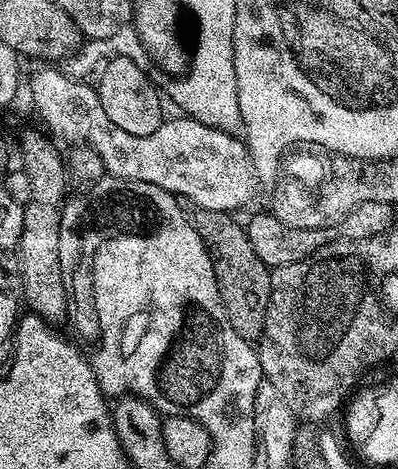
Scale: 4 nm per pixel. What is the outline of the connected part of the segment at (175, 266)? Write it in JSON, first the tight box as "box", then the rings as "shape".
{"box":[89,186,224,400],"shape":[[[160,186],[146,187],[146,192],[152,194],[152,200],[158,204],[164,220],[166,220],[166,240],[154,240],[154,242],[142,242],[140,248],[148,256],[120,256],[116,250],[120,250],[120,242],[108,242],[100,256],[95,256],[95,295],[98,302],[99,324],[102,324],[105,340],[100,344],[100,350],[89,360],[92,370],[96,374],[96,382],[100,386],[103,396],[117,398],[127,394],[139,396],[146,400],[148,392],[152,390],[152,374],[148,370],[148,364],[144,364],[144,358],[148,356],[160,356],[178,328],[180,314],[184,300],[196,300],[204,302],[210,312],[220,314],[220,308],[224,308],[224,302],[220,298],[218,283],[214,277],[214,263],[210,260],[210,254],[206,251],[206,243],[200,238],[198,231],[194,229],[191,217],[182,213],[183,205],[179,197],[172,192],[160,190]]]}

